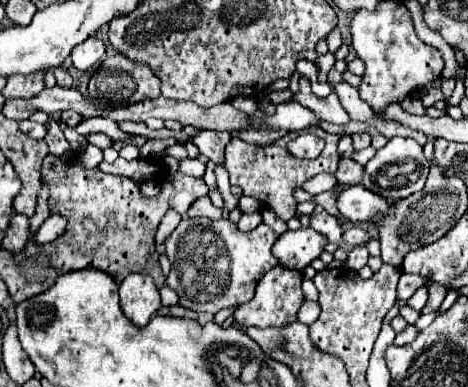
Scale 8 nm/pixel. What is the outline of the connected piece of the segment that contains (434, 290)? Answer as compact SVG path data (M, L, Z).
M427 281L427 289L429 289L429 301L427 301L427 305L423 307L423 313L433 313L433 311L437 311L439 305L443 303L447 289L445 289L443 285L433 283L433 281Z

